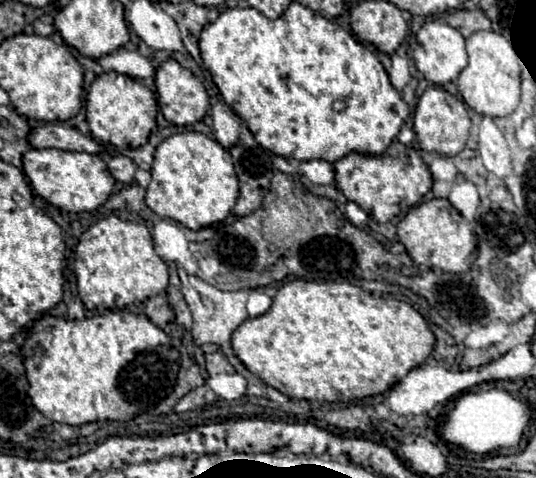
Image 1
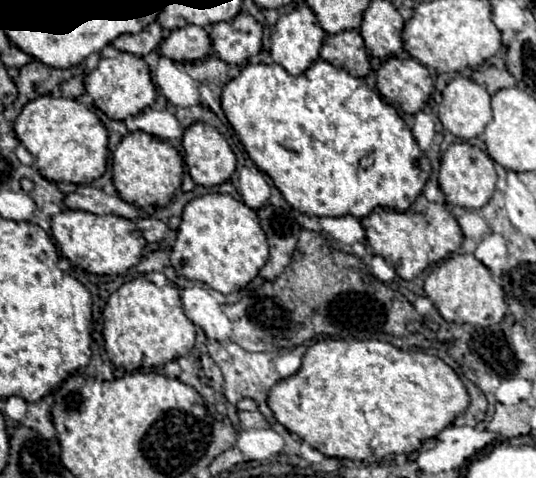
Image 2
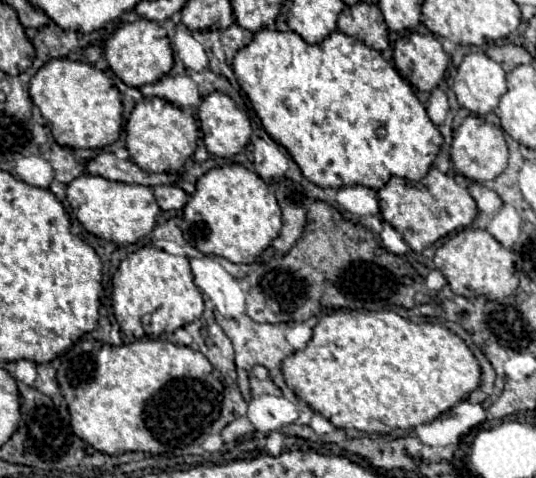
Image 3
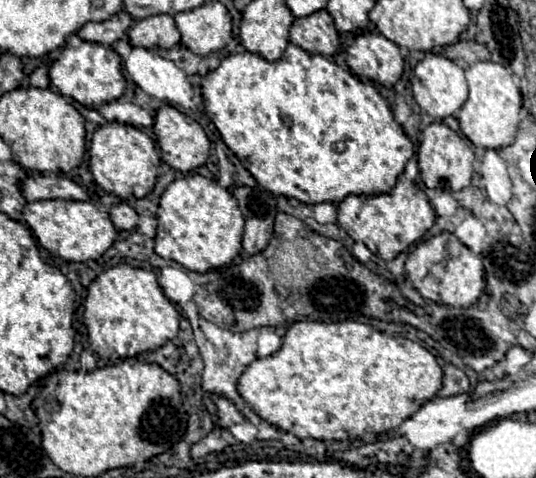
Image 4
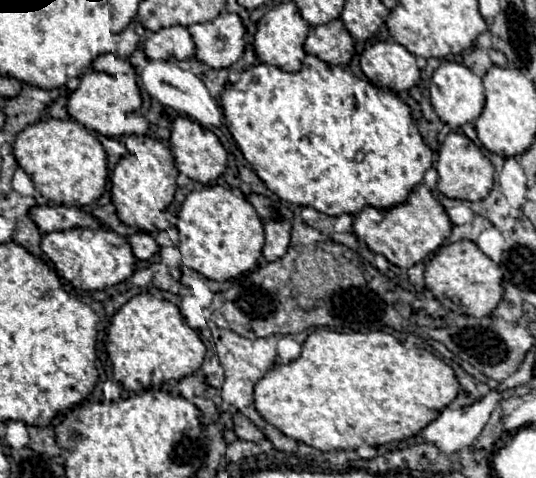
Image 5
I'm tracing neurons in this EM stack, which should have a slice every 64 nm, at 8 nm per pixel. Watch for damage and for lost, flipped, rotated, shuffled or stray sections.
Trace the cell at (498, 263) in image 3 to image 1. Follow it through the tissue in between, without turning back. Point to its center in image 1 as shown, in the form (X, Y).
(433, 233)

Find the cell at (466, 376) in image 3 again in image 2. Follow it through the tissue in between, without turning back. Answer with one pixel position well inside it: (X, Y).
(352, 400)

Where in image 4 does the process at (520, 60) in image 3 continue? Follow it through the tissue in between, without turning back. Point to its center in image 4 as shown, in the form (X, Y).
(464, 53)

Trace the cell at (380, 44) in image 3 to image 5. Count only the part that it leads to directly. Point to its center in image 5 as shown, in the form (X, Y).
(331, 43)

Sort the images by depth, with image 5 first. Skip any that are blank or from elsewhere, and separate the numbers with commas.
5, 4, 1, 2, 3

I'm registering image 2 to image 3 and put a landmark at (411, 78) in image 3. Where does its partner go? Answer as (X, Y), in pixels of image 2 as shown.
(397, 106)

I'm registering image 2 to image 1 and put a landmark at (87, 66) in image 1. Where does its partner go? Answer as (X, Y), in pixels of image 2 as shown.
(111, 127)

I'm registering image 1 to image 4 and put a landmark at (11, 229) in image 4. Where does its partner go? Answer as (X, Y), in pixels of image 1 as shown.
(4, 175)

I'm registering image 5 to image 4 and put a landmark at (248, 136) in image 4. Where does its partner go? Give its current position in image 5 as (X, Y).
(267, 147)

